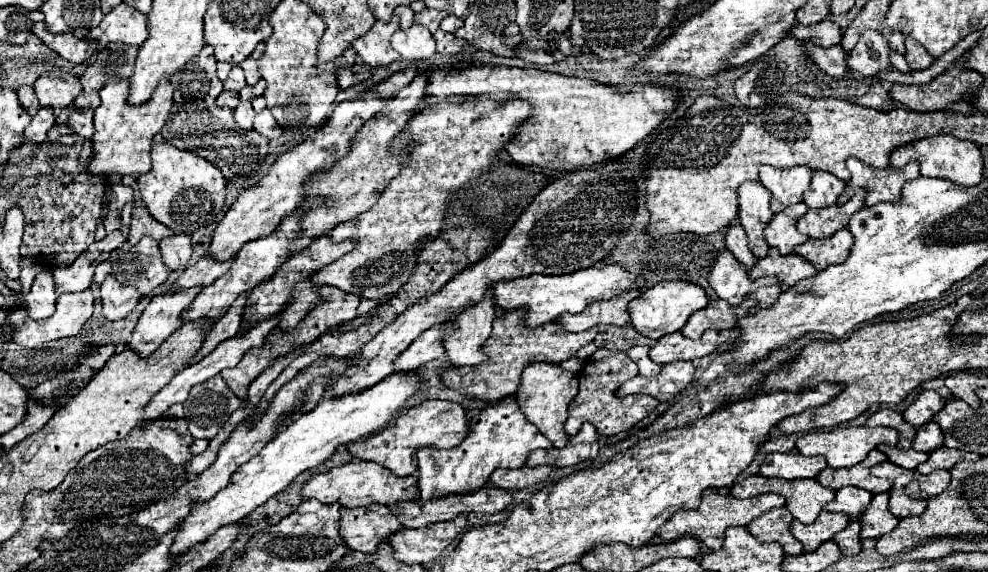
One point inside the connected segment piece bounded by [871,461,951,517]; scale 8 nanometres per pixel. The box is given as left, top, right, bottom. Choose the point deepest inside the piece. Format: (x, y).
(908, 496)

